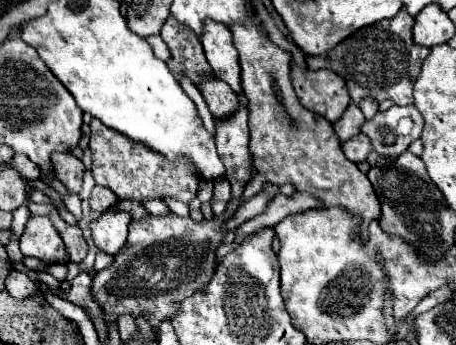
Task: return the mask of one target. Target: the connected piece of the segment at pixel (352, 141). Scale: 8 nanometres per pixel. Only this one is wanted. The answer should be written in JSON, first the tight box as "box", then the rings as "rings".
{"box":[341,134,371,162],"rings":[[[355,134],[353,138],[349,138],[347,142],[341,144],[343,154],[351,160],[351,162],[363,162],[367,158],[367,154],[371,152],[371,142],[365,134]]]}

